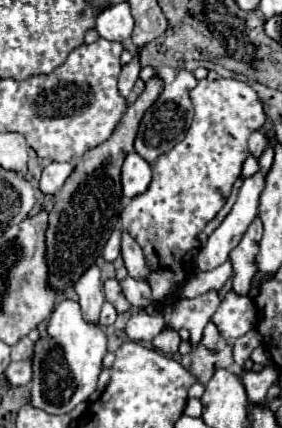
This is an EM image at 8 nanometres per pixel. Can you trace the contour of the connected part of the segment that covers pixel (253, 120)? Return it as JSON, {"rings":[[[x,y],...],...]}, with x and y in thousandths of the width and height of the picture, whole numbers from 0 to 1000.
{"rings":[[[716,185],[674,213],[674,231],[695,264],[660,320],[603,357],[553,371],[532,437],[440,484],[426,521],[433,535],[461,544],[511,582],[532,624],[525,657],[539,666],[546,703],[574,703],[582,713],[603,703],[624,708],[624,722],[589,736],[589,759],[610,769],[660,764],[674,773],[674,797],[709,801],[730,755],[780,717],[780,699],[766,680],[738,680],[688,699],[638,699],[635,661],[652,654],[642,650],[670,643],[663,629],[645,629],[645,596],[709,572],[695,549],[801,474],[830,423],[858,404],[858,381],[887,367],[879,320],[936,292],[943,269],[908,213],[844,185]]]}

